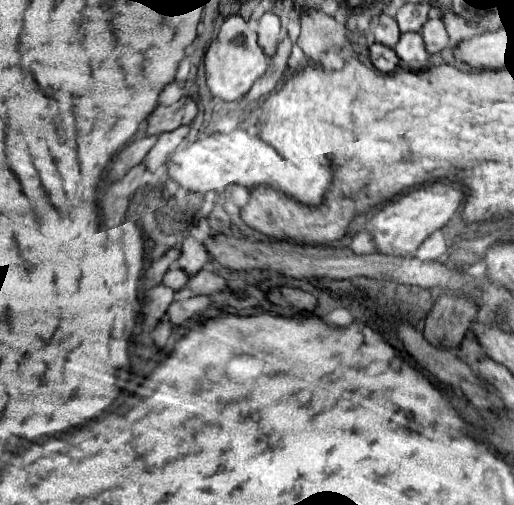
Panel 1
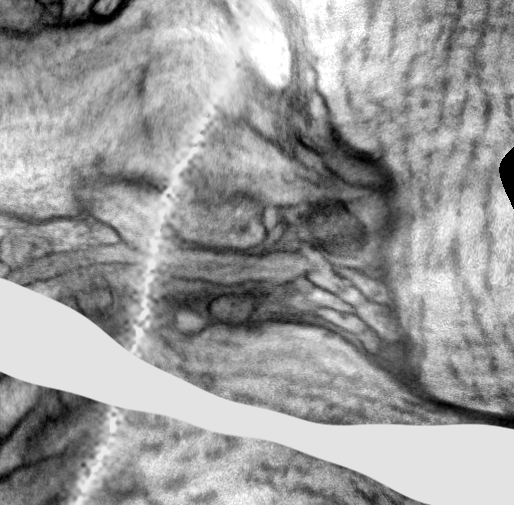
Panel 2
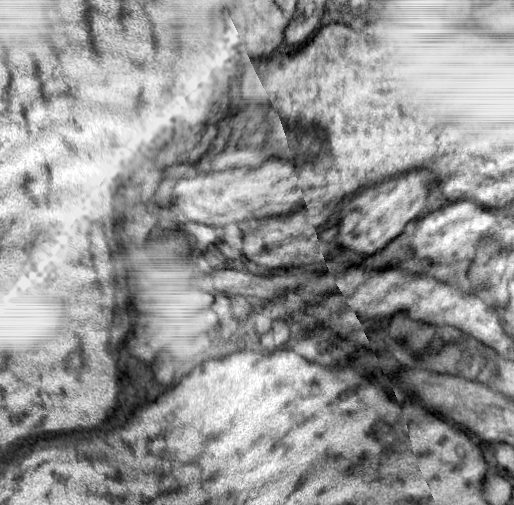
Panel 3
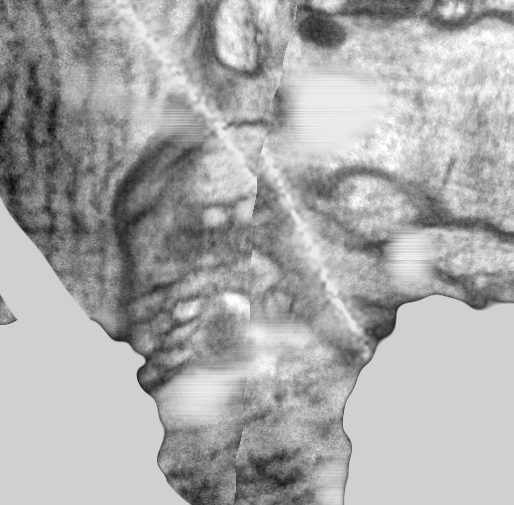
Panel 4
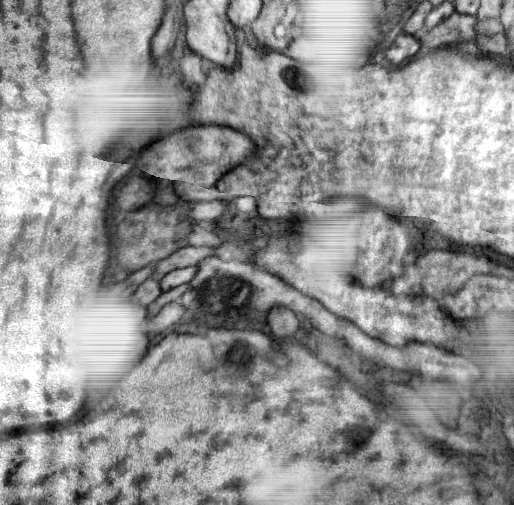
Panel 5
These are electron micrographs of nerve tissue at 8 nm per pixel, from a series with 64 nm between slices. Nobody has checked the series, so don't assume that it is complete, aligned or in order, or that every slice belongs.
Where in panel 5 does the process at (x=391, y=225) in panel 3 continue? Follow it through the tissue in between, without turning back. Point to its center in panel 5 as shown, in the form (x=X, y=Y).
(x=373, y=245)

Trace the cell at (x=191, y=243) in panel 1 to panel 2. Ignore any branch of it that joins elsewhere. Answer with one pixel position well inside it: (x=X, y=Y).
(x=323, y=277)

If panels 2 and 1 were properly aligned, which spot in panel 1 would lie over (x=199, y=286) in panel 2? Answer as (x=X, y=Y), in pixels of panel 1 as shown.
(x=326, y=284)

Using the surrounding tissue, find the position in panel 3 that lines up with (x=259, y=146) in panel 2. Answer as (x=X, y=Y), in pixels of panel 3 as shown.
(x=261, y=174)

